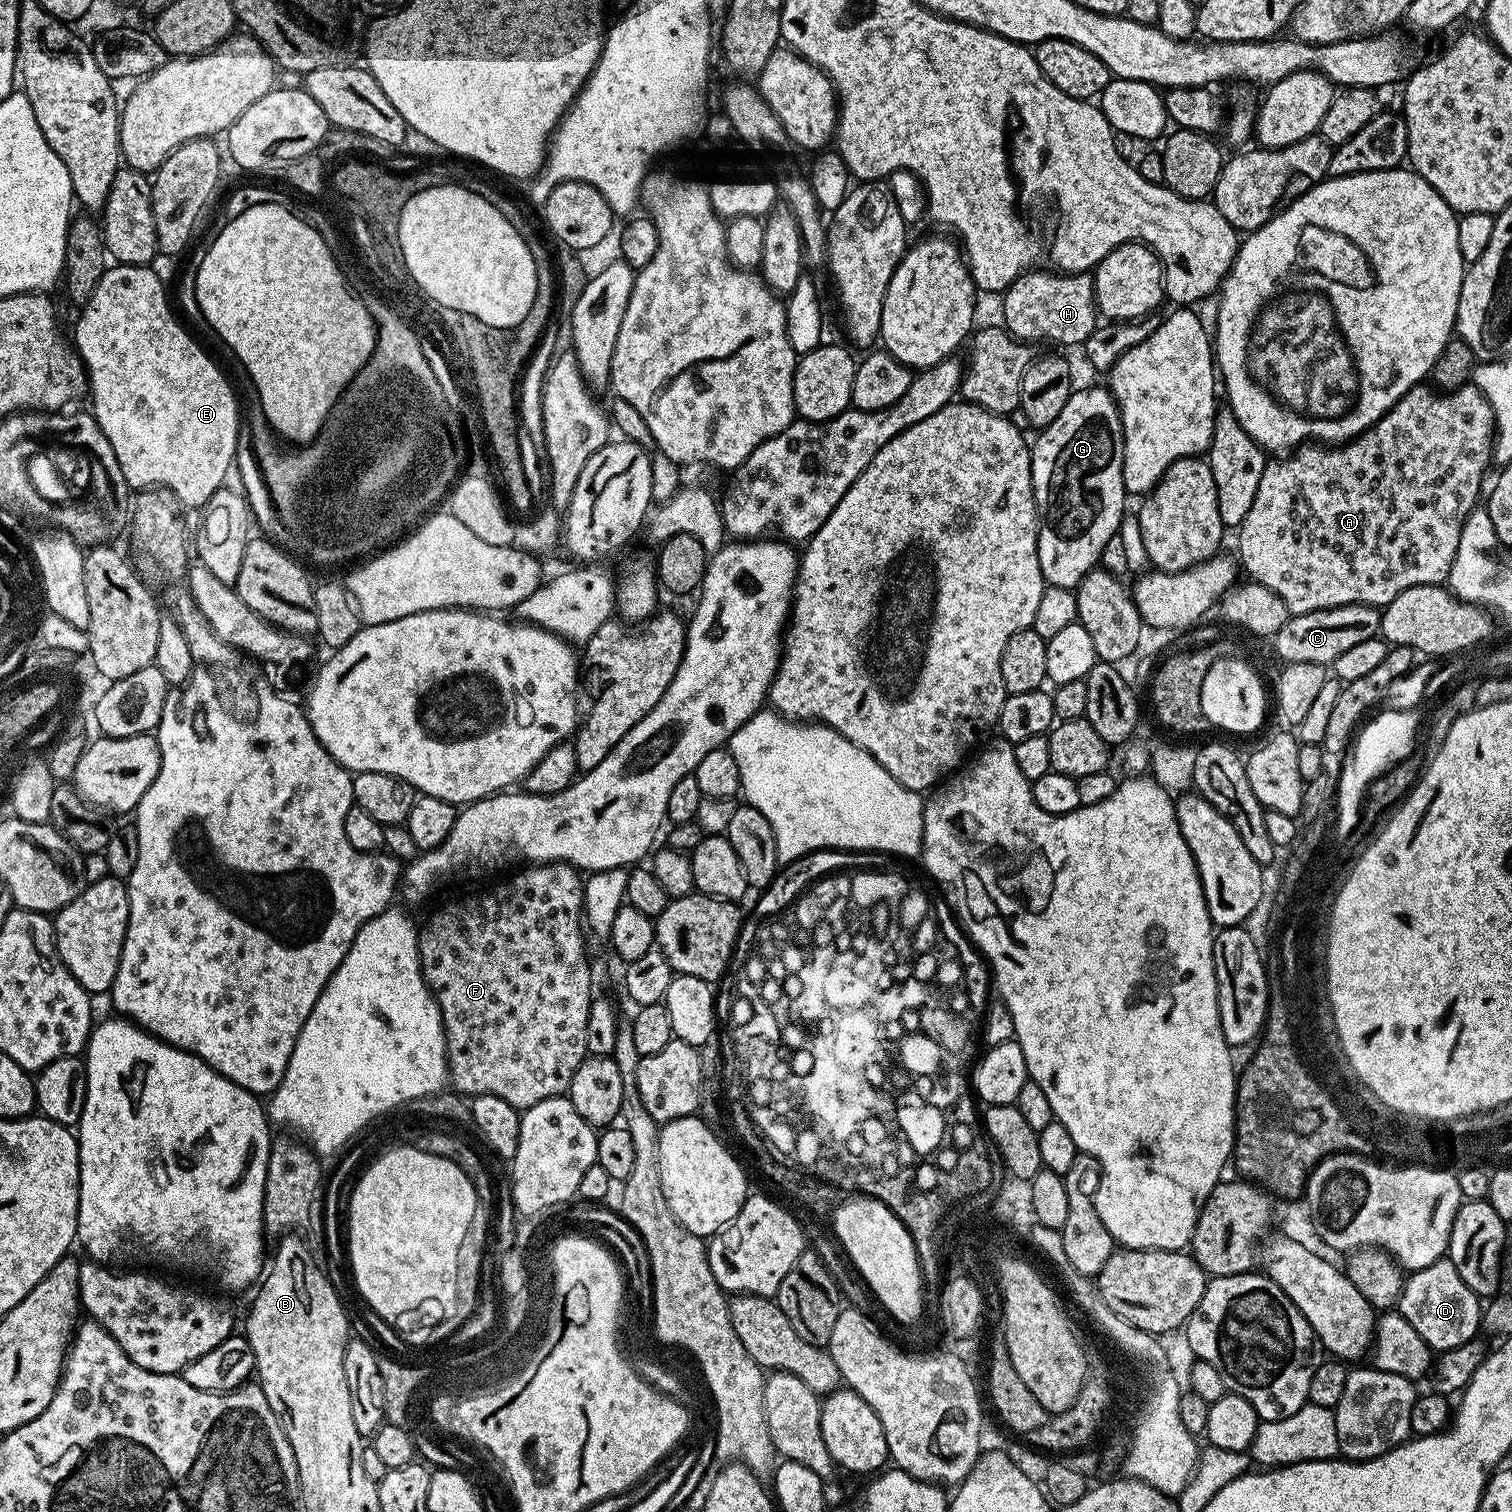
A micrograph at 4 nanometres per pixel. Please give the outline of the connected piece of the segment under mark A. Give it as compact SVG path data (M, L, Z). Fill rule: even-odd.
M1424 382L1415 384L1409 392L1402 394L1398 403L1381 420L1374 422L1374 426L1370 426L1353 440L1340 442L1335 446L1321 446L1316 442L1308 442L1283 458L1272 458L1265 463L1262 482L1258 482L1258 494L1254 494L1250 511L1246 513L1246 518L1240 523L1238 529L1239 567L1243 571L1244 568L1248 571L1249 581L1266 586L1266 590L1274 590L1274 594L1278 594L1278 598L1286 602L1289 613L1294 616L1347 604L1383 606L1398 598L1402 590L1410 590L1410 586L1443 585L1447 581L1449 570L1452 569L1462 526L1472 509L1477 507L1479 500L1476 499L1479 496L1481 499L1482 489L1485 487L1484 475L1488 472L1488 463L1491 465L1494 460L1495 442L1494 410L1482 394L1482 390L1475 384L1471 382L1463 384L1452 392L1437 390Z

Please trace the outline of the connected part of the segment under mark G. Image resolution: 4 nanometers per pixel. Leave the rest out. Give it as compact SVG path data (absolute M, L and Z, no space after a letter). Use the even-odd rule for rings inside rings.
M1107 387L1100 388L1084 388L1073 391L1071 398L1066 402L1066 406L1062 406L1062 414L1058 414L1058 418L1054 418L1054 422L1050 422L1050 426L1039 429L1040 436L1035 441L1031 441L1032 450L1032 489L1034 490L1034 498L1036 499L1036 553L1038 554L1038 566L1044 575L1045 585L1054 587L1062 587L1066 589L1075 589L1076 585L1082 582L1082 578L1087 572L1092 571L1101 563L1100 555L1104 552L1104 547L1108 543L1117 539L1121 520L1126 515L1124 509L1124 500L1126 501L1126 493L1124 491L1124 483L1122 482L1122 450L1124 449L1124 435L1122 434L1122 422L1120 421L1120 411L1116 408L1116 402L1112 398L1111 392Z

